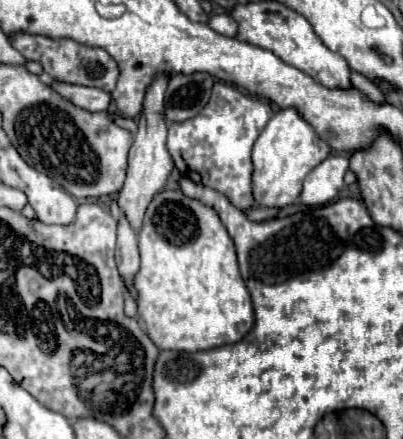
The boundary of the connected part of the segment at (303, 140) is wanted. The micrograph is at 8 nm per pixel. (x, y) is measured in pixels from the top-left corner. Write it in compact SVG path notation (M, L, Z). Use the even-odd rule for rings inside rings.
M279 110L257 142L253 144L253 200L263 208L287 208L291 206L299 194L305 176L329 156L331 148L315 134L315 130L293 110Z

